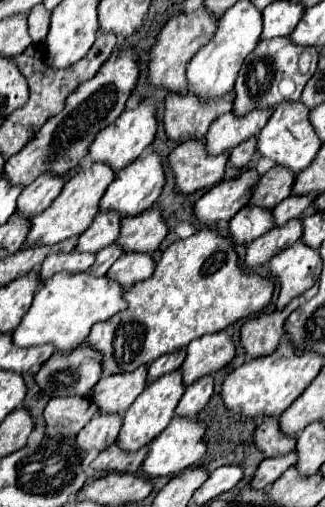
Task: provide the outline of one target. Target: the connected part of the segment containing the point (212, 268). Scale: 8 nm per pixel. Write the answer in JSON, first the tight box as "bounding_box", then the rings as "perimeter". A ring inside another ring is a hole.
{"bounding_box":[88,226,274,374],"perimeter":[[[204,226],[194,236],[186,240],[178,240],[166,248],[162,254],[156,272],[142,282],[136,282],[124,296],[128,298],[128,308],[118,312],[106,322],[98,322],[92,326],[88,336],[88,344],[104,354],[104,372],[118,374],[118,372],[132,372],[142,364],[150,364],[152,360],[186,348],[192,340],[212,334],[218,330],[228,328],[230,324],[252,316],[254,312],[262,310],[274,292],[274,280],[264,278],[258,274],[248,274],[238,264],[238,252],[230,238],[220,236],[216,230]]]}

